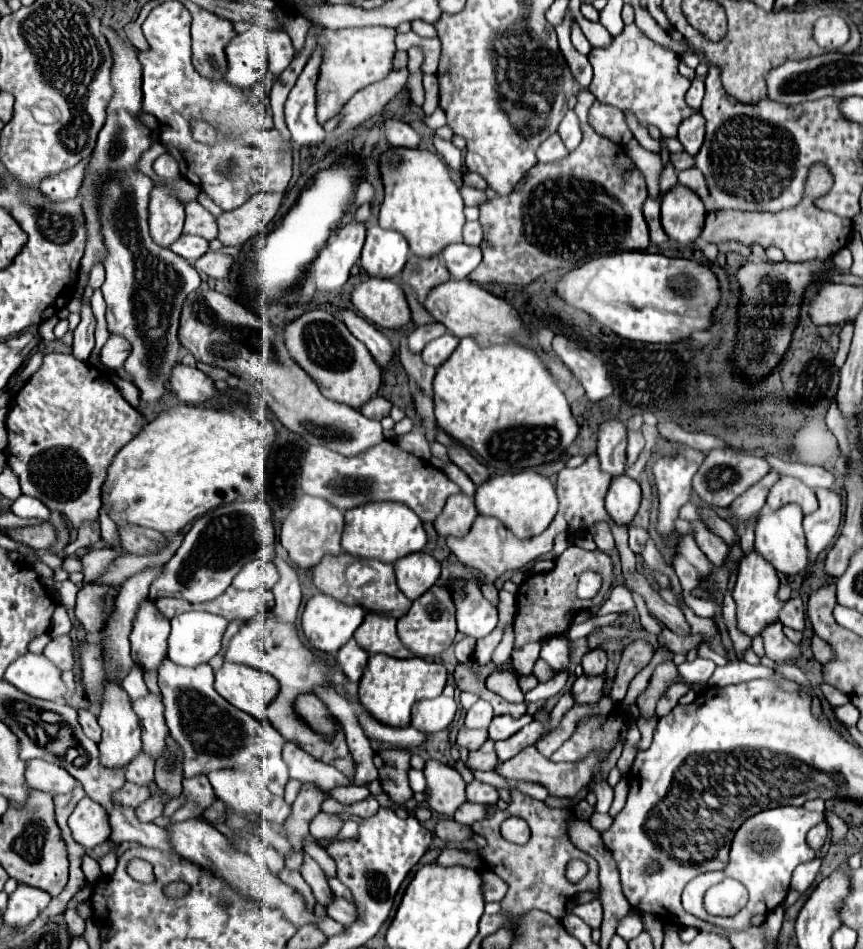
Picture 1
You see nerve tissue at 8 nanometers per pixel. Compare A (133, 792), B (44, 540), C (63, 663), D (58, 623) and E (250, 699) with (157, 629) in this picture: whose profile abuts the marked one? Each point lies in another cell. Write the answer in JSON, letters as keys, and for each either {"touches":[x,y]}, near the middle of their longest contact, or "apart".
{"A":"apart","B":"apart","C":"apart","D":"apart","E":"apart"}

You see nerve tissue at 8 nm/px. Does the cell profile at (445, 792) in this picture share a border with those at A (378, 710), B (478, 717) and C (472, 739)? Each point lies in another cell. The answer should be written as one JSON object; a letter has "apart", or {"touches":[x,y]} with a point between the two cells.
{"A":"apart","B":"apart","C":"apart"}

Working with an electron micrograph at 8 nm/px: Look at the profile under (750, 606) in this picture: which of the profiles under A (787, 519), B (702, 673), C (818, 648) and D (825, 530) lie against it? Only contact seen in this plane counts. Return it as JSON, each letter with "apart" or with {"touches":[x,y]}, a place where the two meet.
{"A":{"touches":[767,561]},"B":"apart","C":"apart","D":"apart"}

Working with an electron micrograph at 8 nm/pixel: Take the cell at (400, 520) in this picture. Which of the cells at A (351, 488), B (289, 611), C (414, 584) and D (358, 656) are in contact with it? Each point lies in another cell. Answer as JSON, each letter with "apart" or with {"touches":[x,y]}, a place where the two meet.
{"A":{"touches":[390,501]},"B":"apart","C":{"touches":[407,555]},"D":"apart"}

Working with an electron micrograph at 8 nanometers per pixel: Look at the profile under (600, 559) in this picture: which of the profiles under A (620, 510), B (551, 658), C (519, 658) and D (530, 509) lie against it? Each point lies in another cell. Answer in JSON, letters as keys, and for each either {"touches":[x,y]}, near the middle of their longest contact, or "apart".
{"A":"apart","B":{"touches":[551,636]},"C":{"touches":[528,643]},"D":"apart"}

